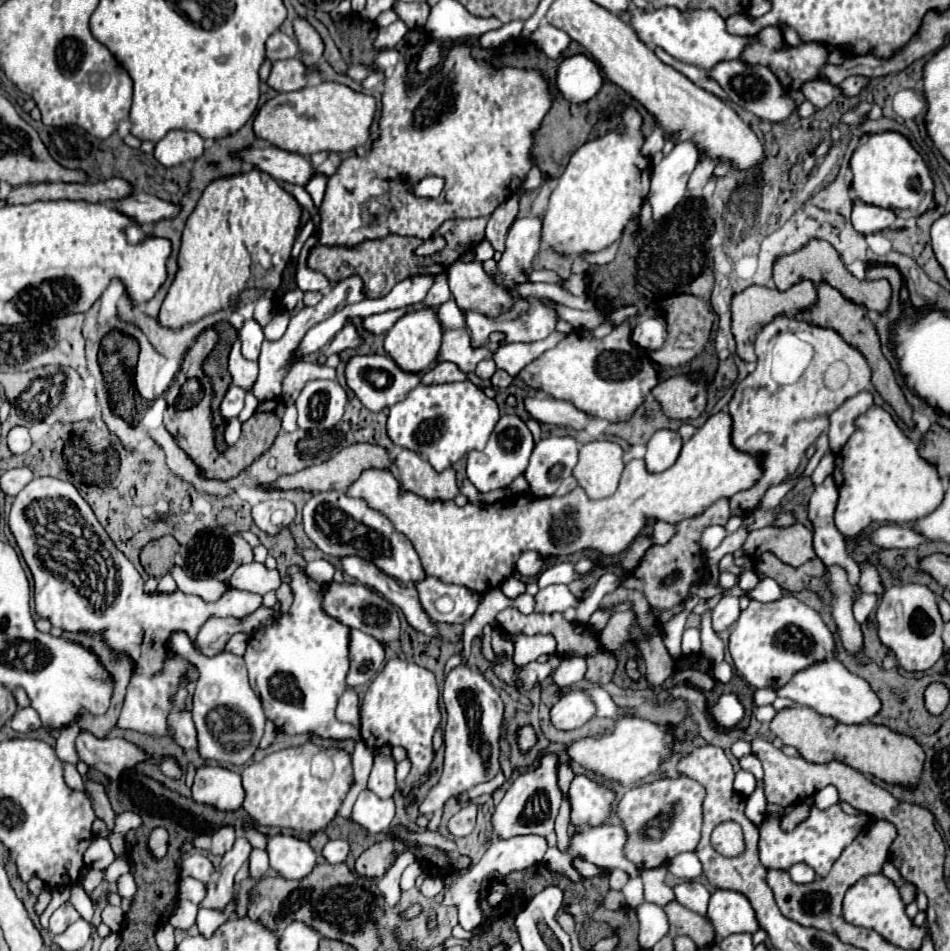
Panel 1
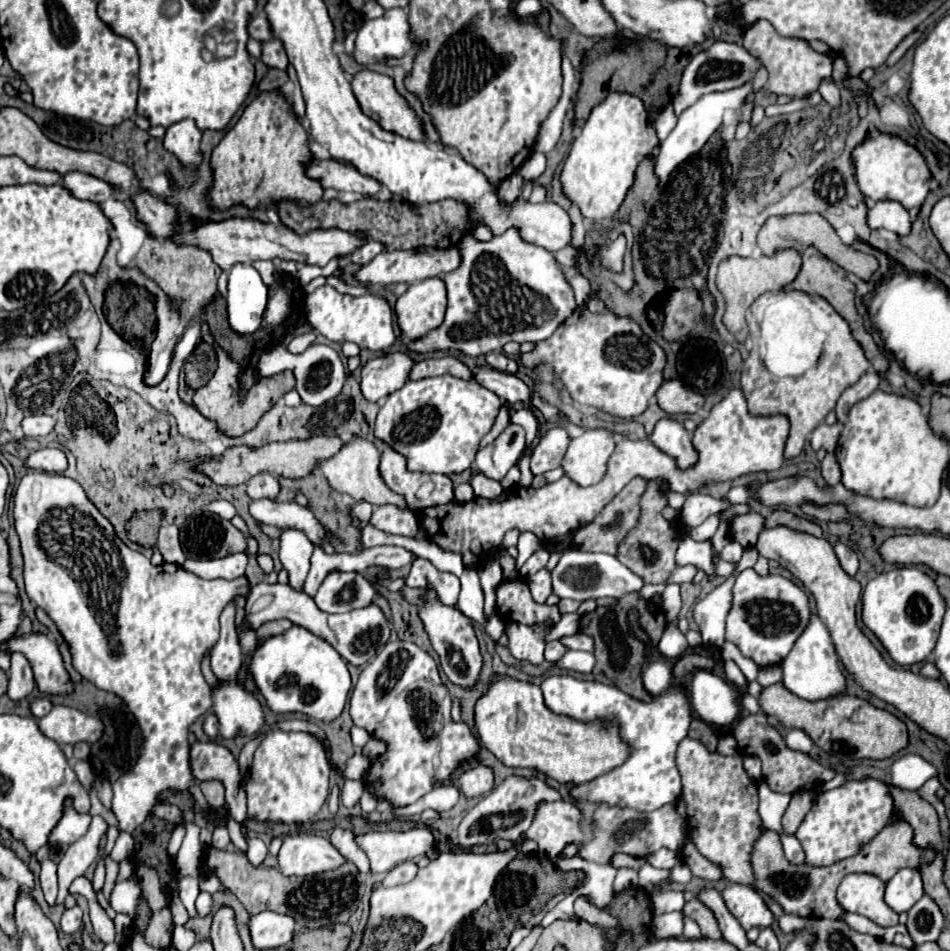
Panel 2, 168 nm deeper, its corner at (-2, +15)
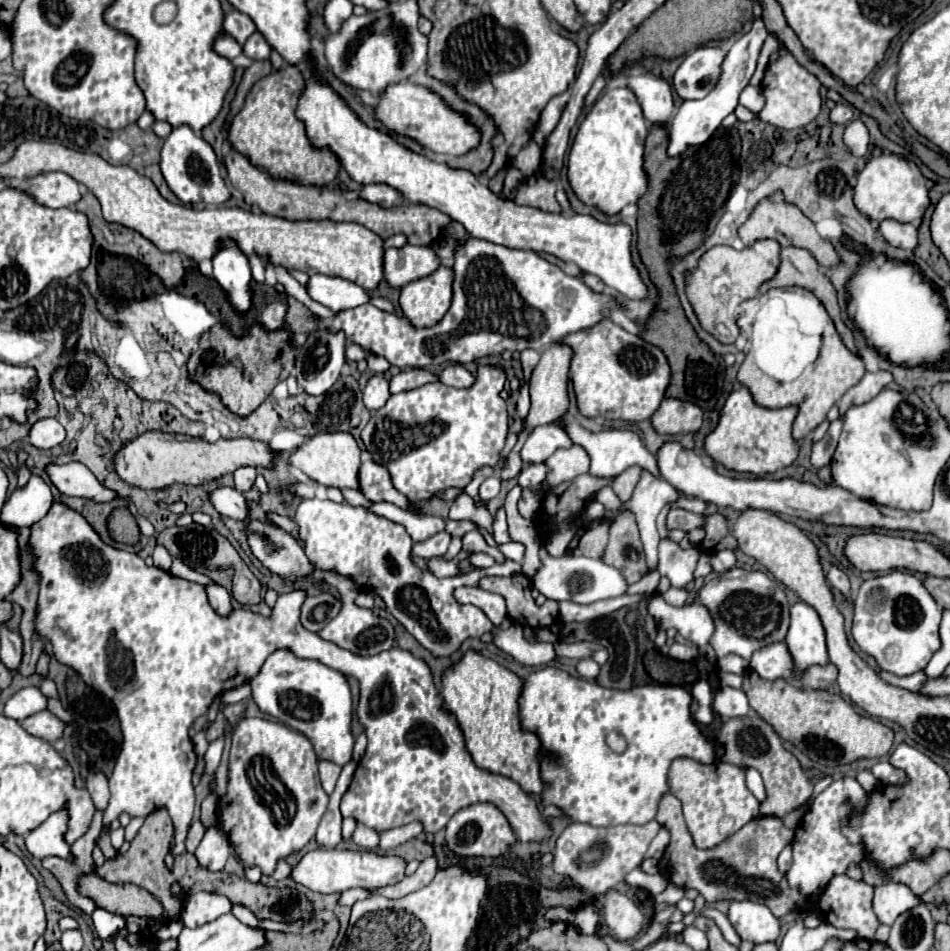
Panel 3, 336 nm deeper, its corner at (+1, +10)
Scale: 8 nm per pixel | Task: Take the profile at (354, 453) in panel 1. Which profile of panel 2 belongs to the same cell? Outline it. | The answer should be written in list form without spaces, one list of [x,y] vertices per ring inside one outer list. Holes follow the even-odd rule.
[[[311,436],[307,440],[271,442],[271,444],[265,444],[263,448],[231,446],[221,454],[221,458],[205,458],[199,464],[195,464],[193,468],[195,468],[195,472],[205,474],[215,484],[223,484],[223,486],[243,484],[259,472],[269,472],[273,476],[283,476],[283,478],[303,478],[317,466],[319,460],[331,458],[341,446],[343,446],[343,440],[335,438],[335,436]]]

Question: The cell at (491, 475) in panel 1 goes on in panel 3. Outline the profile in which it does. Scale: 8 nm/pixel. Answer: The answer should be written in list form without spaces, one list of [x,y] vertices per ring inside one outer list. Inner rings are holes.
[[[496,475],[488,477],[488,479],[480,485],[480,497],[482,497],[484,501],[490,501],[492,497],[496,497],[498,491],[500,491],[500,479],[498,479]]]

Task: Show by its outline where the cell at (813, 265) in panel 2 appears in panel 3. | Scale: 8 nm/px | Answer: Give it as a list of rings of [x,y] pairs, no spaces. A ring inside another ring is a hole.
[[[784,247],[784,249],[780,251],[780,259],[782,259],[782,263],[780,263],[780,269],[778,269],[776,277],[770,279],[770,281],[766,281],[766,283],[760,287],[760,293],[766,293],[768,289],[774,289],[774,287],[790,287],[790,285],[798,285],[798,287],[804,287],[804,289],[812,291],[812,293],[824,303],[828,315],[832,317],[832,321],[834,321],[834,325],[836,325],[836,331],[838,331],[840,337],[842,337],[842,341],[848,345],[848,349],[850,349],[852,353],[858,355],[858,347],[856,347],[856,343],[854,343],[854,335],[852,335],[852,331],[844,325],[844,321],[842,321],[842,317],[840,317],[840,307],[838,307],[838,299],[836,299],[836,289],[832,287],[830,279],[824,275],[822,267],[816,263],[816,259],[812,257],[812,253],[806,251],[806,249],[798,249],[798,247]]]

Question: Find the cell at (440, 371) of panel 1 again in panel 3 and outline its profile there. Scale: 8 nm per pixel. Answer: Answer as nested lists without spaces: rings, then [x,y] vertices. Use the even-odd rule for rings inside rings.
[[[406,369],[390,379],[390,393],[402,393],[434,381],[438,381],[438,375],[428,369]]]

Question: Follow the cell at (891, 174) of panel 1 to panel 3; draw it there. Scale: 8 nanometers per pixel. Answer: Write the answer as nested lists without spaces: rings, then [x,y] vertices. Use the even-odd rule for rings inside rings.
[[[880,153],[878,157],[872,155],[866,161],[864,169],[858,173],[858,183],[854,187],[854,203],[870,219],[878,219],[878,221],[896,219],[900,223],[912,223],[912,221],[922,219],[924,211],[930,205],[930,199],[928,199],[928,189],[924,185],[924,175],[920,173],[920,169],[916,167],[914,161],[908,161],[908,159],[904,159],[900,155],[894,155],[894,153]]]

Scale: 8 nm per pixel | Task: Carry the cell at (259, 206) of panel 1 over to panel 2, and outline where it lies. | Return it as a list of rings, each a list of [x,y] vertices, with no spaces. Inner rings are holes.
[[[279,90],[261,92],[213,150],[211,204],[219,210],[227,210],[233,204],[255,208],[265,202],[275,206],[279,200],[315,204],[323,196],[323,186],[305,174],[305,164],[311,160],[313,152],[309,150],[307,130],[287,98]]]

